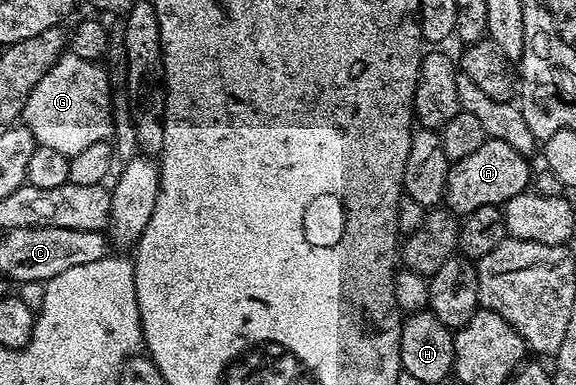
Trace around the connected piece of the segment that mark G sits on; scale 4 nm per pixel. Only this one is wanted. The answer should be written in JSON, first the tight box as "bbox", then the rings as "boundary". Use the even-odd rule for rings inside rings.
{"bbox":[22,52,114,158],"boundary":[[[67,52],[36,83],[22,117],[38,145],[52,147],[52,151],[71,158],[92,147],[92,143],[111,136],[114,113],[110,110],[110,81],[102,67],[97,61],[80,59],[75,53]]]}

